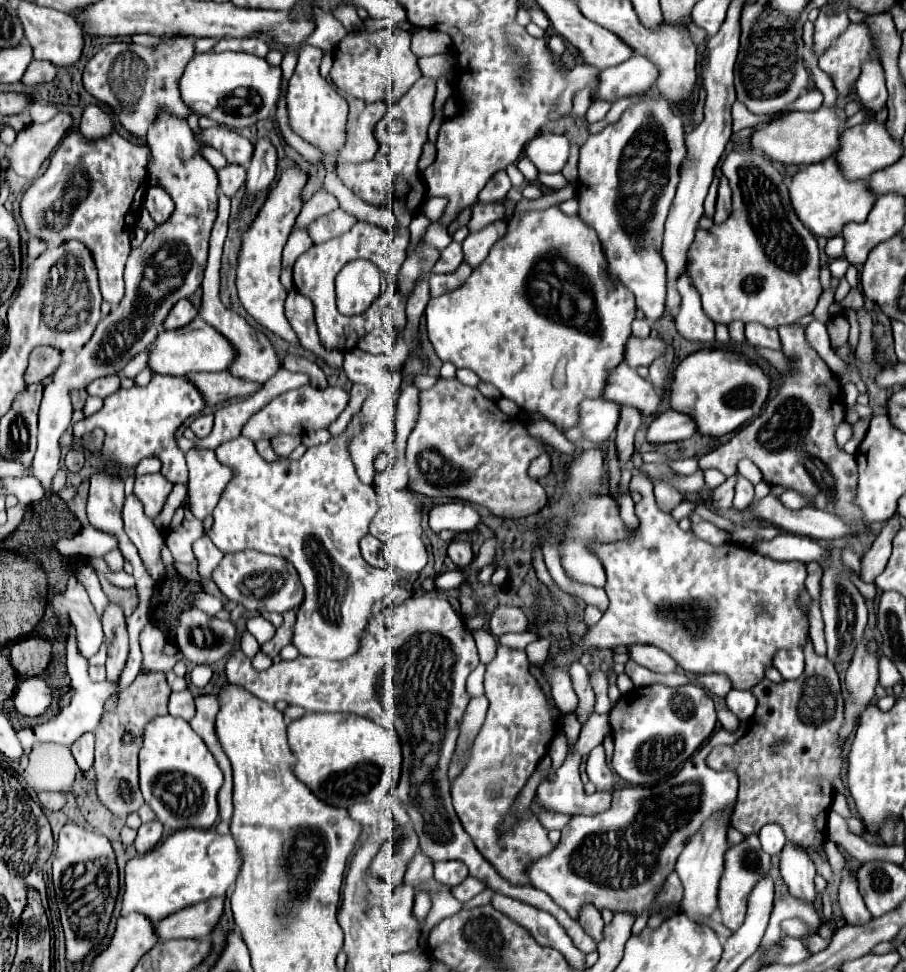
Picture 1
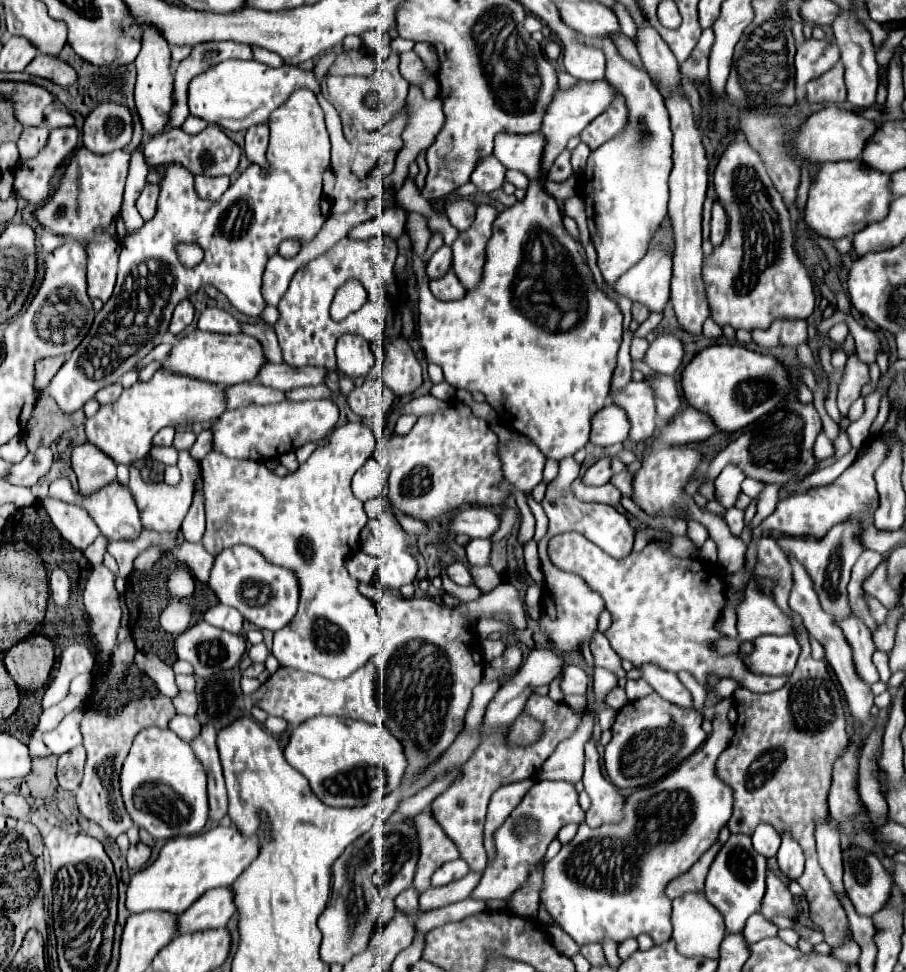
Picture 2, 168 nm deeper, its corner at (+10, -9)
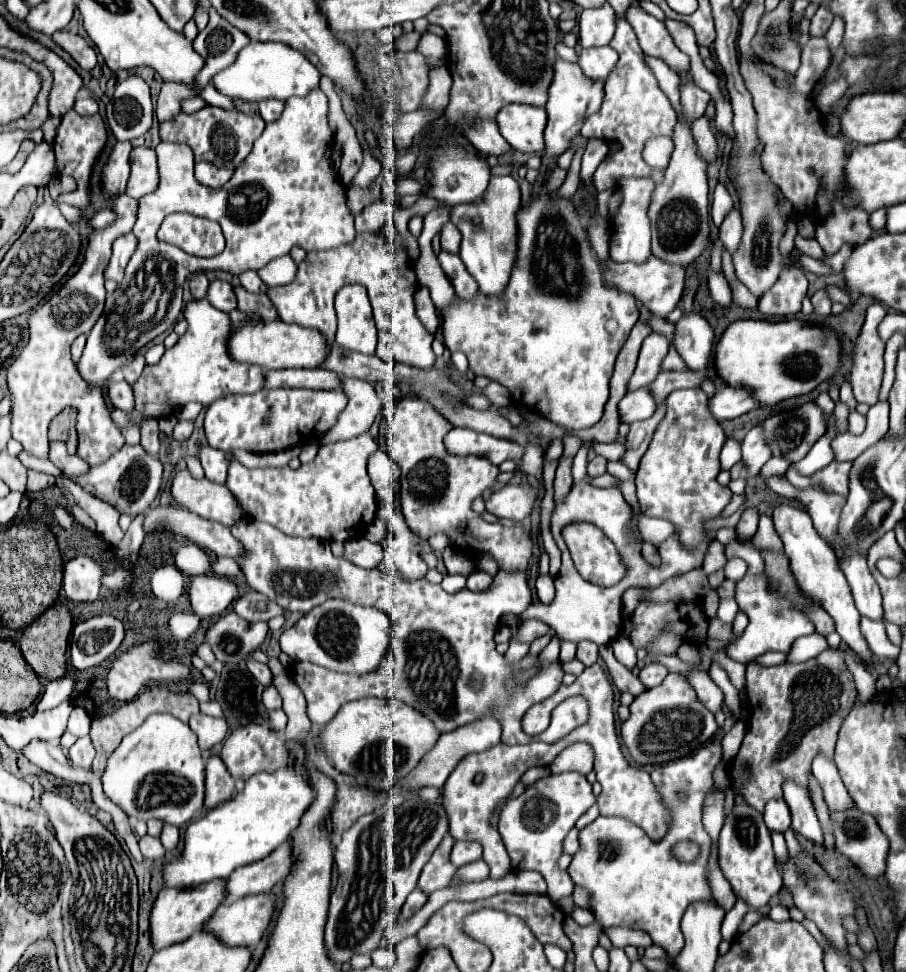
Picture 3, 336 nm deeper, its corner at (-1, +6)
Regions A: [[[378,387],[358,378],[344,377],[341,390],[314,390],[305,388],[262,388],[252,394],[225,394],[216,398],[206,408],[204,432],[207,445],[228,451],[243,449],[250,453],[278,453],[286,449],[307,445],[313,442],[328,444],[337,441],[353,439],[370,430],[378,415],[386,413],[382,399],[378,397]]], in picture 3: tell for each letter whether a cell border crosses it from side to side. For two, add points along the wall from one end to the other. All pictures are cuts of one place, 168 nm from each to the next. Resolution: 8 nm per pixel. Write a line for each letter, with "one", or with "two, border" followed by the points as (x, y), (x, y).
A: two, border (340, 390), (347, 399), (345, 407), (334, 424), (319, 441)

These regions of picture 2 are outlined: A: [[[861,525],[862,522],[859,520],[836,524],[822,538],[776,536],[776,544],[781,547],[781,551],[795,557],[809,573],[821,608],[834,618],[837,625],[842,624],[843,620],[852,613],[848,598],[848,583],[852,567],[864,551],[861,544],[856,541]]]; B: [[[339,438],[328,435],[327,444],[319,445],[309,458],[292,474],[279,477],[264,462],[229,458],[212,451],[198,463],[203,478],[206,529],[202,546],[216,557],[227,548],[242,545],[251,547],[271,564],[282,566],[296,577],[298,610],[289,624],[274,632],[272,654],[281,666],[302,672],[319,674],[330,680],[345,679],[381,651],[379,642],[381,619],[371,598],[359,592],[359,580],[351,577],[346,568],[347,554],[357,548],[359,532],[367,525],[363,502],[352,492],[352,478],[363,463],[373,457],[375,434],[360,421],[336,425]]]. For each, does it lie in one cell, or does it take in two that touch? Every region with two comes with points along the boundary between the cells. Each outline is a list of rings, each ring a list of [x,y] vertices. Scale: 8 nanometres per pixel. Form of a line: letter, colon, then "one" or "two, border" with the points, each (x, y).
A: one
B: one

